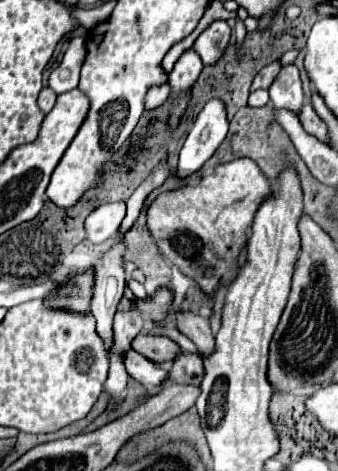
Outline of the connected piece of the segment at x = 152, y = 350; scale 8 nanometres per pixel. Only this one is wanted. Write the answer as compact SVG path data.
M139 333L131 347L137 353L145 355L147 359L151 359L155 363L173 361L181 353L179 345L173 339L169 339L169 337L153 337L153 335L145 335L145 333Z

